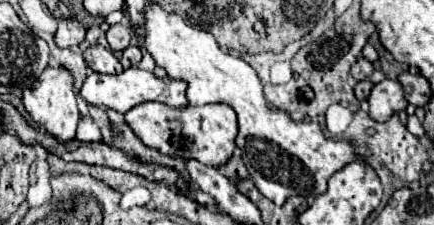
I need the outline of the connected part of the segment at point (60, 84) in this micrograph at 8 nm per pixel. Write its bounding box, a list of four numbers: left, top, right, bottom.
[23,67,81,141]

